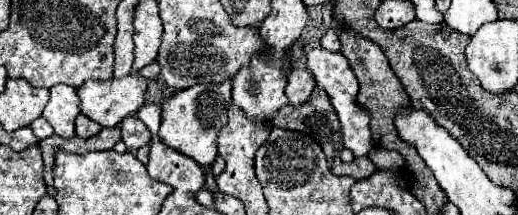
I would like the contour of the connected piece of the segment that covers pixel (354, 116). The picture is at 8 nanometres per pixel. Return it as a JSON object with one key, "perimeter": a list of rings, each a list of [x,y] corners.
{"perimeter":[[[315,48],[307,54],[307,66],[314,75],[314,79],[319,88],[323,88],[335,108],[339,120],[341,120],[341,130],[343,130],[343,142],[345,142],[345,148],[349,148],[355,156],[363,156],[367,154],[373,144],[371,144],[371,132],[369,132],[369,116],[365,110],[361,110],[355,102],[355,96],[357,96],[357,90],[359,90],[359,84],[357,84],[357,78],[351,70],[348,60],[340,52],[331,52],[331,50],[325,50],[325,48]]]}

